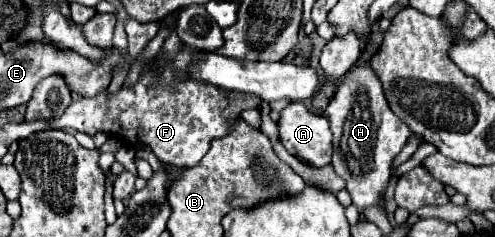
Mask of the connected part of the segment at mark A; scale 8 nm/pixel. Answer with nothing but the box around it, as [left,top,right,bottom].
[279,102,331,166]

